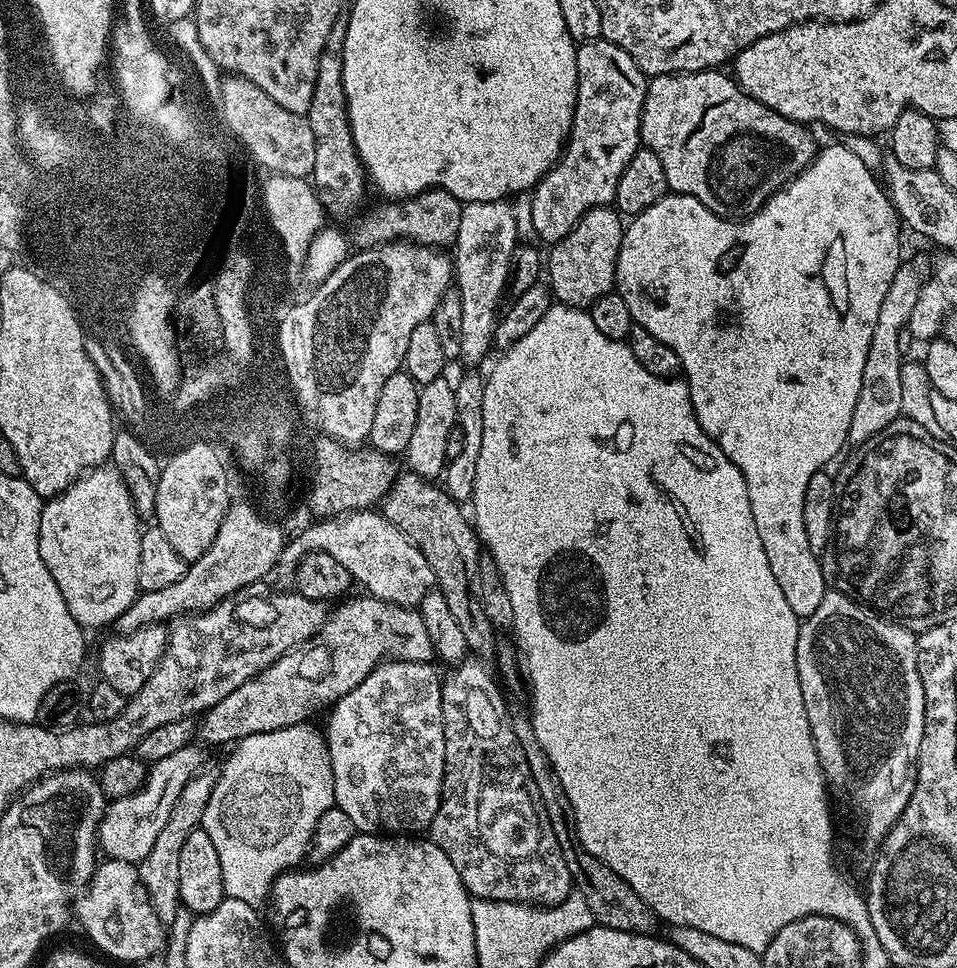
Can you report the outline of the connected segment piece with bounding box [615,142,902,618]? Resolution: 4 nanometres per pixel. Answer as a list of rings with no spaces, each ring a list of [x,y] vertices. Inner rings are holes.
[[[832,142],[829,148],[821,147],[817,151],[816,157],[813,158],[812,163],[800,171],[789,184],[784,185],[779,192],[774,193],[752,216],[743,218],[716,216],[709,208],[702,206],[702,202],[698,202],[698,198],[669,194],[663,196],[658,202],[654,202],[654,206],[650,206],[650,210],[642,210],[642,214],[631,217],[627,221],[624,237],[622,238],[622,246],[618,250],[615,291],[620,293],[622,302],[626,302],[626,306],[630,306],[630,314],[633,321],[639,327],[650,330],[650,334],[654,334],[654,338],[659,338],[660,341],[666,342],[666,346],[670,346],[670,350],[674,350],[674,354],[678,354],[680,370],[683,379],[688,382],[690,402],[694,406],[694,414],[698,418],[698,424],[702,426],[702,430],[706,430],[708,437],[720,447],[722,454],[726,454],[726,458],[730,458],[730,462],[734,462],[734,466],[738,466],[738,470],[742,470],[742,478],[746,482],[746,494],[750,494],[750,510],[754,513],[754,526],[758,526],[758,538],[762,538],[762,550],[766,550],[766,558],[770,562],[770,570],[774,570],[774,578],[778,582],[778,587],[782,589],[782,594],[785,596],[790,610],[794,610],[794,614],[801,618],[814,614],[814,610],[818,610],[818,602],[822,595],[820,562],[817,553],[810,550],[810,538],[806,538],[806,522],[802,522],[802,506],[806,498],[806,485],[816,472],[821,471],[825,467],[824,463],[827,460],[834,459],[848,444],[850,418],[854,418],[854,402],[858,402],[858,390],[862,390],[862,370],[866,366],[866,350],[870,350],[870,334],[874,334],[874,322],[878,319],[878,310],[882,306],[882,298],[886,298],[886,290],[890,290],[890,282],[894,282],[894,274],[900,269],[902,263],[902,257],[900,257],[900,232],[902,233],[902,221],[896,215],[896,208],[892,201],[889,200],[888,193],[882,187],[877,173],[868,169],[865,163],[857,155],[852,154],[850,150],[838,142]]]

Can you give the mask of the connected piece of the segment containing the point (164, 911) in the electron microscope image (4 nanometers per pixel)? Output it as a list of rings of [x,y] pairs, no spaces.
[[[201,770],[189,778],[182,789],[182,794],[178,794],[178,802],[174,802],[174,810],[170,810],[170,818],[166,818],[166,826],[162,826],[150,854],[146,854],[146,858],[142,858],[139,862],[140,881],[150,898],[150,906],[154,906],[160,919],[165,922],[171,920],[172,915],[182,907],[178,894],[178,850],[182,850],[182,845],[186,842],[190,830],[201,827],[206,802],[210,802],[210,794],[216,785],[216,777],[215,771]]]

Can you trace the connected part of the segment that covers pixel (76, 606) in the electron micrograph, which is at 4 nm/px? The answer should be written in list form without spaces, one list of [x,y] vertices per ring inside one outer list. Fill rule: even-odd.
[[[101,466],[92,469],[78,477],[65,492],[51,497],[40,512],[40,529],[38,530],[38,550],[42,554],[42,562],[46,562],[46,570],[50,570],[50,578],[58,582],[58,590],[62,590],[62,598],[66,598],[66,610],[79,622],[81,628],[104,628],[115,625],[116,620],[125,612],[137,596],[140,595],[138,582],[138,550],[140,549],[140,533],[142,531],[142,517],[136,513],[134,502],[130,498],[130,490],[126,490],[126,482],[120,471],[114,466]]]

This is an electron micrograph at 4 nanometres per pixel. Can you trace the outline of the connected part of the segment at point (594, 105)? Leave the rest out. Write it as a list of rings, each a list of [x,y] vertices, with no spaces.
[[[606,39],[591,40],[585,44],[579,45],[576,50],[576,109],[574,110],[574,118],[572,119],[572,130],[568,134],[568,143],[565,144],[563,152],[560,154],[559,160],[552,165],[542,179],[531,189],[532,205],[530,206],[530,218],[534,218],[534,230],[536,231],[535,239],[545,240],[548,246],[558,243],[562,238],[566,238],[566,234],[570,234],[570,230],[574,230],[574,226],[580,219],[586,215],[591,208],[603,208],[611,205],[616,198],[618,190],[618,178],[622,178],[622,170],[626,170],[626,162],[630,162],[630,158],[634,158],[634,154],[642,147],[640,138],[640,119],[642,118],[642,110],[644,109],[644,99],[648,93],[648,80],[644,72],[634,62],[634,58],[630,58],[630,54],[626,54],[626,50],[622,50],[618,46],[614,46],[614,42]]]

